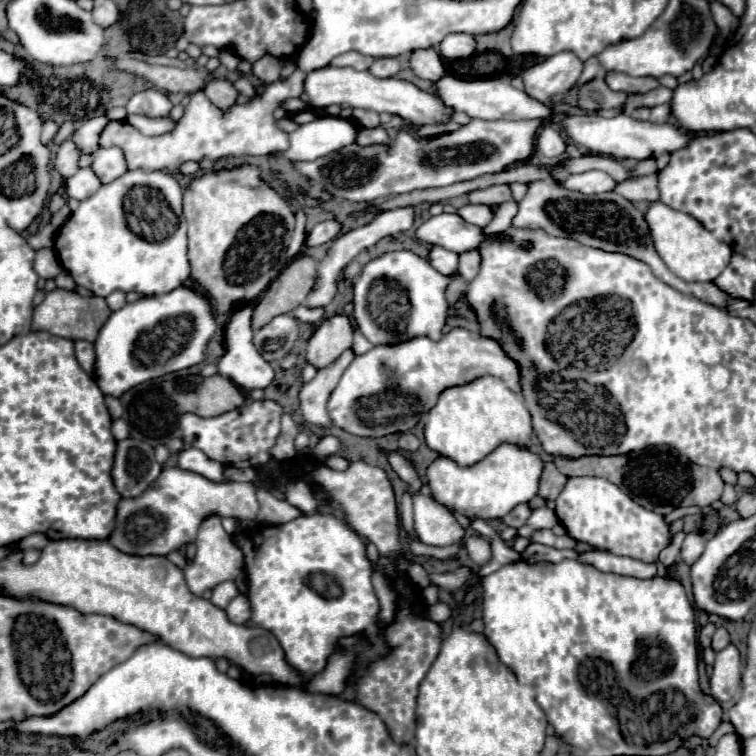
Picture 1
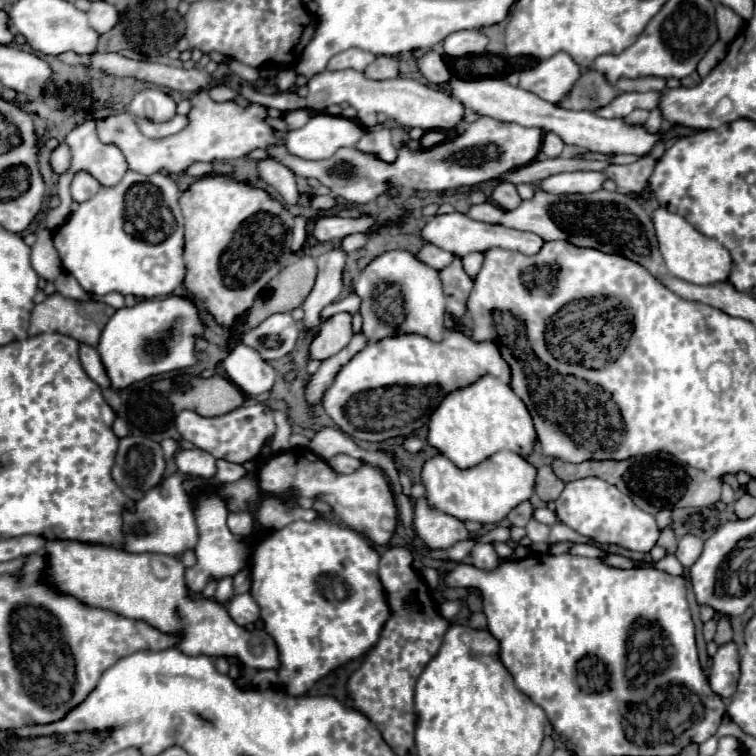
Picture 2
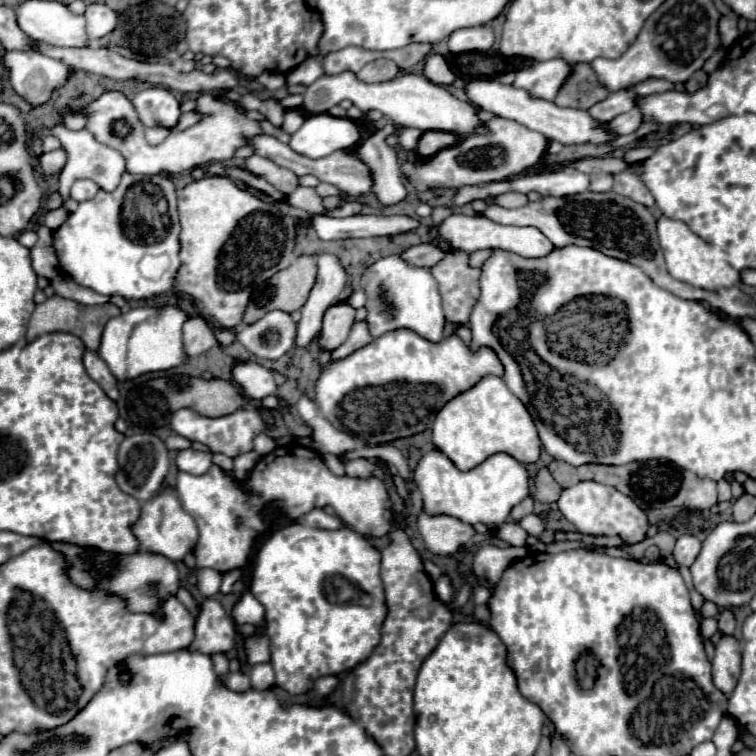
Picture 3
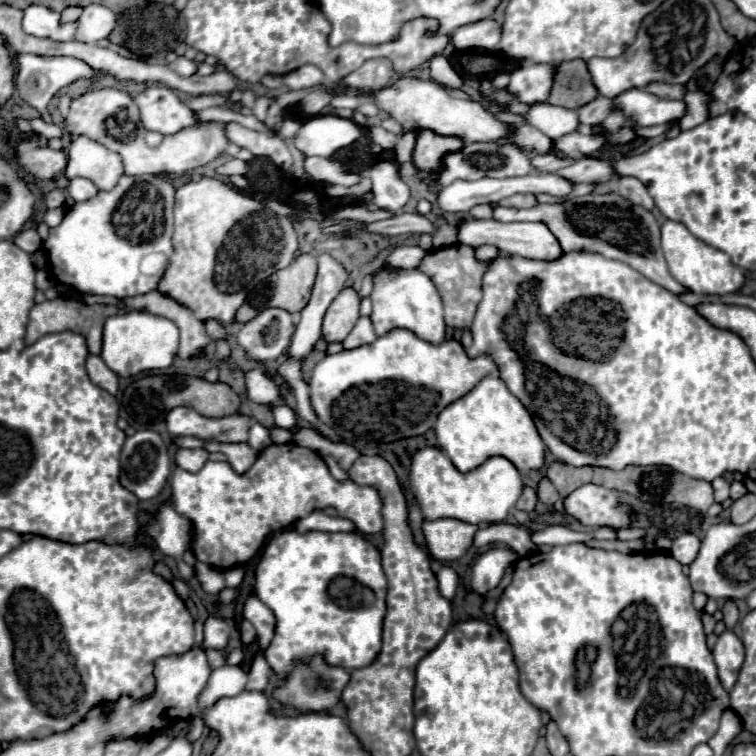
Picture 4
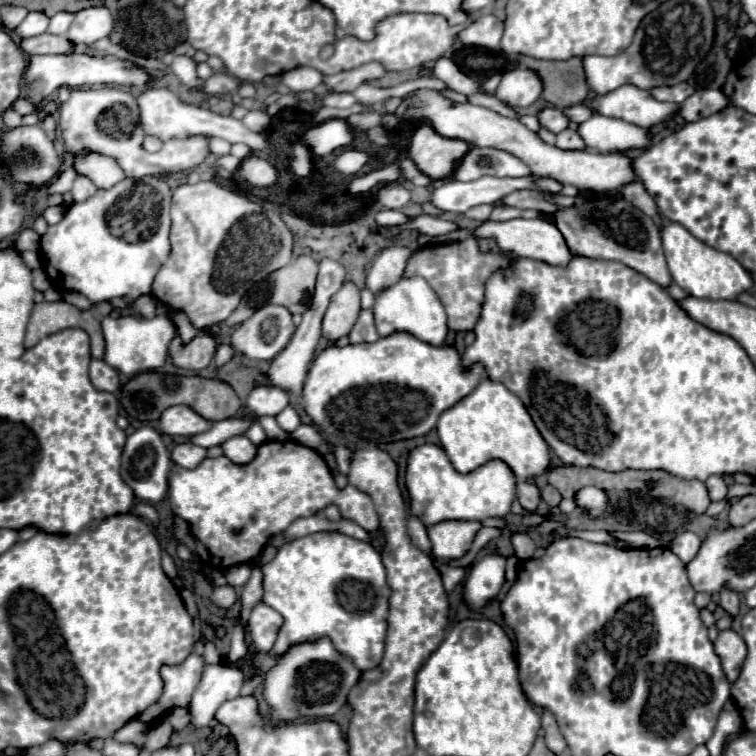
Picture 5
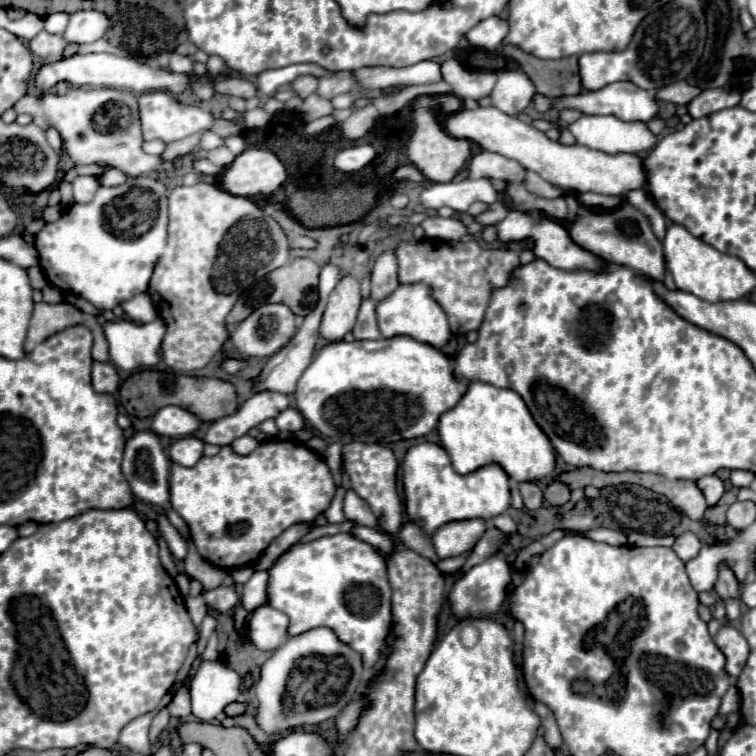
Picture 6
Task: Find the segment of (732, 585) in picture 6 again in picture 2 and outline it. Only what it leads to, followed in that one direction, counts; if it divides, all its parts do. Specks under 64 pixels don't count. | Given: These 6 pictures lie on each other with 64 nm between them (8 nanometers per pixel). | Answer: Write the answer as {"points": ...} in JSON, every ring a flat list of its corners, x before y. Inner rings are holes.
{"points":[[722,616,718,620,718,632,716,632,714,640,716,640,716,644,726,644,732,640,732,624,730,624,728,616]]}

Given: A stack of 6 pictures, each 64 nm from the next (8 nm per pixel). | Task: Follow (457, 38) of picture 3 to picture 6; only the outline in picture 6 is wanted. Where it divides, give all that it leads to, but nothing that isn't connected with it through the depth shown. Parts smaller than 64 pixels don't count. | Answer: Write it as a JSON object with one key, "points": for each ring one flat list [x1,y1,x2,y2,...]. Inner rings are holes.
{"points":[[490,16,486,20,482,20,478,26,474,26,466,38,470,40,470,44,478,46,478,48,486,48,486,50,496,50,502,40,508,34,508,22,498,18,498,16]]}

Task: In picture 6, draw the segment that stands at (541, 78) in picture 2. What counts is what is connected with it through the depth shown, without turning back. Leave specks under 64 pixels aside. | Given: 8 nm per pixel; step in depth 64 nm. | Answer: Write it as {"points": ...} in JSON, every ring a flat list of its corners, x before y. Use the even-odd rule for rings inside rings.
{"points":[[508,70,498,74,498,82,490,94,490,100,498,110,518,116,530,104,534,94,534,84,530,78,526,78,526,74,522,74,522,70]]}

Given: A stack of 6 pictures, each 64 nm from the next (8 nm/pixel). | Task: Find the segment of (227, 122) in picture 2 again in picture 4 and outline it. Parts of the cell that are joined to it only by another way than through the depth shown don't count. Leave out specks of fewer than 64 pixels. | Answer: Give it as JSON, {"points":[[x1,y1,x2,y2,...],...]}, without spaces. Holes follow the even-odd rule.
{"points":[[100,88,90,90,82,96,72,98,70,110,64,118,64,134,68,140,78,136,88,136,90,140,102,144,104,148,120,154,124,162,124,172,128,176,142,176,142,174,184,174,198,166,208,164,210,160,224,154,228,144,226,134,222,134,220,122,210,122,206,126,194,130,182,130,178,134,166,136,166,142,156,148,148,148,144,144,144,128,136,120,136,104,128,92,116,88]]}

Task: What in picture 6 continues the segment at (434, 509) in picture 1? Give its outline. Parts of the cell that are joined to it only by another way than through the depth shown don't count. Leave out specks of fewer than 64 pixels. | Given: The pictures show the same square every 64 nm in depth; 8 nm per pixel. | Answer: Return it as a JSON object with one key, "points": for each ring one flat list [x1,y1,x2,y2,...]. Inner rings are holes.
{"points":[[482,518,448,522,448,524,440,526,432,538,432,544,436,548,438,558,466,554,468,550,474,548,474,544,486,532,486,528,488,528,488,524]]}

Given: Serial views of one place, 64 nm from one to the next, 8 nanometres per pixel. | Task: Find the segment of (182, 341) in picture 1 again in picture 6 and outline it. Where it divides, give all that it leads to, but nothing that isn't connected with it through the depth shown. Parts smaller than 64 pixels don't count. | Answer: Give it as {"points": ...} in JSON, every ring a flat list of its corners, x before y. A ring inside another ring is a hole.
{"points":[[156,318,150,324,138,324,132,320,116,320,116,322,106,322,100,320,104,326,104,334,110,346,110,362,126,372,136,372,140,368,150,368,160,360,160,342,166,334,166,324,162,318]]}

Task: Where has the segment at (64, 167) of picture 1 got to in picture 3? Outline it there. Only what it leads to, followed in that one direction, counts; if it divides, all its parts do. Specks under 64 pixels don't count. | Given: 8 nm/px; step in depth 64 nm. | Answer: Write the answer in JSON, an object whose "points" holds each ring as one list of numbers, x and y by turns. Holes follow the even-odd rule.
{"points":[[62,148,54,150,54,152,44,152,38,156,38,170,44,176,54,176,62,172,62,166,66,164,66,152]]}

